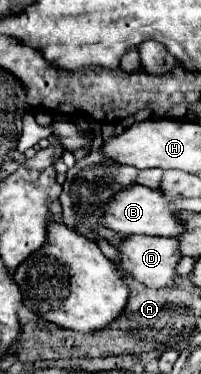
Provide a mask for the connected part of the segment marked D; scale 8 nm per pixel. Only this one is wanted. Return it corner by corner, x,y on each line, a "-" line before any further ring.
121,237
117,245
119,263
117,269
121,269
127,277
133,277
135,281
147,285
147,287
171,287
175,283
175,265
181,259
179,255
179,243
175,237

